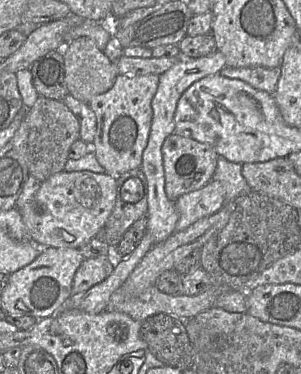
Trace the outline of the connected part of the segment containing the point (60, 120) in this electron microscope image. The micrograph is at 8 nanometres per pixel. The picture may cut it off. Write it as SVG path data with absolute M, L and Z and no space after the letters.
M40 95L34 106L26 109L24 119L28 124L26 145L28 171L40 182L44 182L54 174L64 171L70 148L80 139L80 123L62 100L49 99Z

